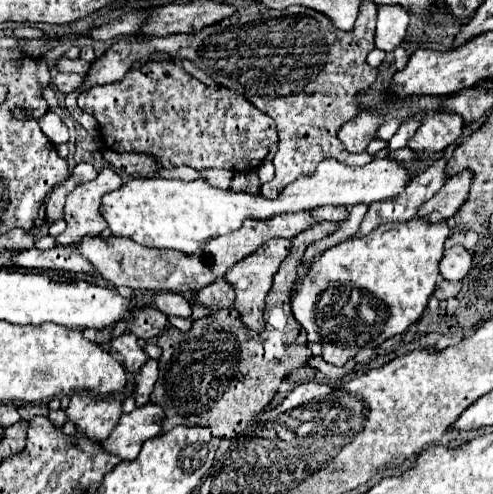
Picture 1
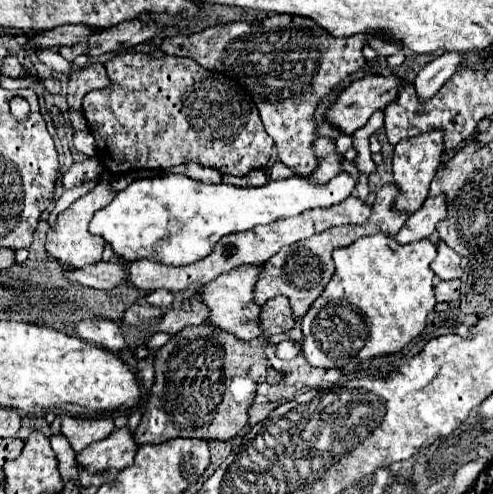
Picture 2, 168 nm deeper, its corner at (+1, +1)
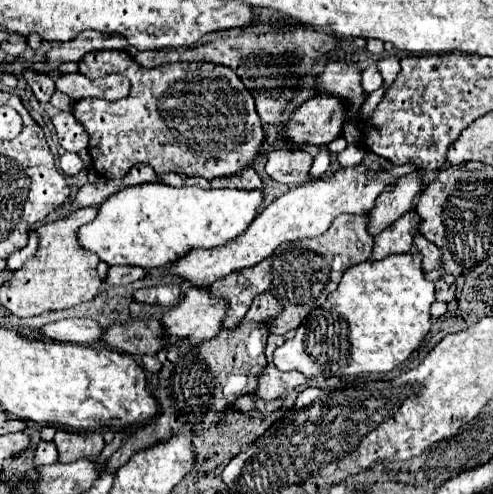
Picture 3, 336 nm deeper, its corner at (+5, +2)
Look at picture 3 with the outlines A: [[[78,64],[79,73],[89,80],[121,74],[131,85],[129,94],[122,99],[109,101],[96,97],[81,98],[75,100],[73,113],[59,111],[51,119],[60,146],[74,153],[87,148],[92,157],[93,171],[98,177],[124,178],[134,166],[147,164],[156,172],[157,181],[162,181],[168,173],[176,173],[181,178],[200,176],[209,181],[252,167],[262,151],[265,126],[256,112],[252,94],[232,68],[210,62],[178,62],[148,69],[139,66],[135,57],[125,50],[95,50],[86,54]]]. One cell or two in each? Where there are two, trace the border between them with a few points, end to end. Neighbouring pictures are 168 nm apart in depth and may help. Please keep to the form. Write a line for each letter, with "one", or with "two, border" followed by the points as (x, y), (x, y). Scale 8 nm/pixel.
A: two, border (73, 113), (73, 117), (87, 133), (87, 147)

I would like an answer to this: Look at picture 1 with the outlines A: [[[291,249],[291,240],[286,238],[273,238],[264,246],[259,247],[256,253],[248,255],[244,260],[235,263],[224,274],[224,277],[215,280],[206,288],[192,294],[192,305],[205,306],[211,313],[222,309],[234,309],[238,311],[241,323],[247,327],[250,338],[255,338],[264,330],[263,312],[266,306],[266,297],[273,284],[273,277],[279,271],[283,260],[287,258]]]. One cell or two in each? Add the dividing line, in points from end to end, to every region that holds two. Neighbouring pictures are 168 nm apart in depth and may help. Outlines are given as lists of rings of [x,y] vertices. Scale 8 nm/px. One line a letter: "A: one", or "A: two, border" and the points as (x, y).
A: two, border (224, 277), (232, 285), (234, 292), (232, 308)

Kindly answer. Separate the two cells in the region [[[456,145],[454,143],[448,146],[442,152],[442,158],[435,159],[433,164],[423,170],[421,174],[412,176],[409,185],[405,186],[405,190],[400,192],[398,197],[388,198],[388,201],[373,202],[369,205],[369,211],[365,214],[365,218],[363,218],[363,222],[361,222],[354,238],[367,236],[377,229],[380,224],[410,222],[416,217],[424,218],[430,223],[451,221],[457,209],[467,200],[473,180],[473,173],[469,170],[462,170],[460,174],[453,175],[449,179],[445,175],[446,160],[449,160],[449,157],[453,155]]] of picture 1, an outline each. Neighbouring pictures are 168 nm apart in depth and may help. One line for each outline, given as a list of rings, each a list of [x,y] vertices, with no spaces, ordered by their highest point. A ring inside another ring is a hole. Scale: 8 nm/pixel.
[[[456,143],[448,146],[443,153],[442,158],[434,160],[433,164],[426,170],[423,170],[421,174],[417,174],[411,177],[411,181],[408,186],[405,186],[405,190],[400,192],[398,197],[388,198],[388,201],[377,201],[369,205],[369,211],[365,214],[363,222],[359,226],[359,230],[354,235],[354,238],[363,238],[377,229],[380,224],[385,223],[402,223],[410,222],[417,217],[418,210],[421,209],[421,205],[427,202],[429,198],[432,198],[434,194],[437,194],[441,188],[445,185],[445,181],[448,179],[445,175],[446,160],[453,155],[456,147]]]
[[[462,170],[460,174],[453,175],[452,178],[447,179],[443,188],[441,188],[437,194],[434,194],[432,198],[429,198],[427,202],[424,202],[421,205],[421,209],[418,210],[417,217],[424,218],[430,223],[451,221],[452,217],[457,212],[457,209],[459,209],[462,203],[465,203],[465,200],[467,200],[472,180],[473,173],[469,170]]]

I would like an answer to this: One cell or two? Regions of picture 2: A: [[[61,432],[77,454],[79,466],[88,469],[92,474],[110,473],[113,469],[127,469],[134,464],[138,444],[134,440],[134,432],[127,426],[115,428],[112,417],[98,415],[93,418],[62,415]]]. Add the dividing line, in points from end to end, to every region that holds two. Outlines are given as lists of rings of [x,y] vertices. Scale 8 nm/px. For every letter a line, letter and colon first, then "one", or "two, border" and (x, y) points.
A: two, border (115, 428), (102, 439), (95, 440), (85, 446), (77, 454)

